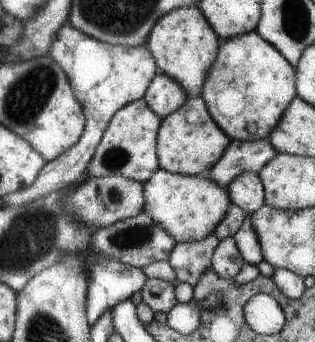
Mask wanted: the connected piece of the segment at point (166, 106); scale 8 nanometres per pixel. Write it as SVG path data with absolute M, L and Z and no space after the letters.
M158 72L151 80L144 94L149 108L161 118L169 116L174 110L185 104L188 94L181 84L166 74Z

